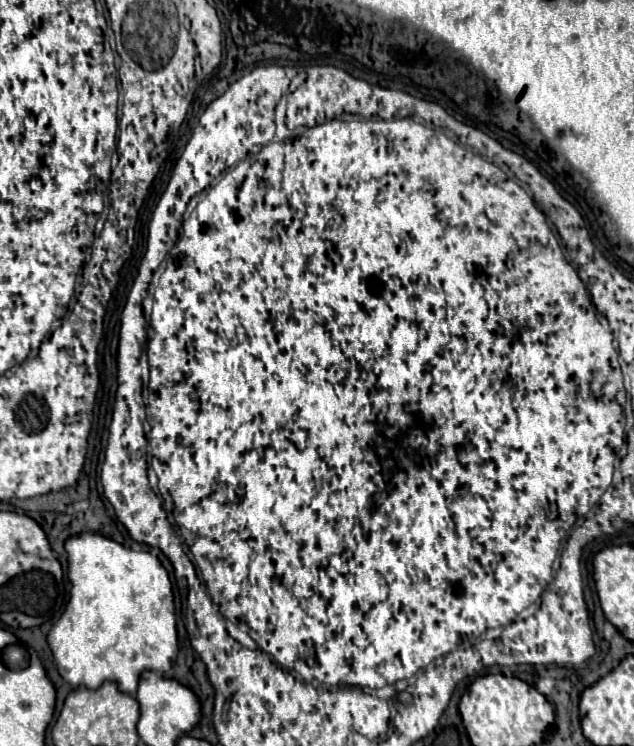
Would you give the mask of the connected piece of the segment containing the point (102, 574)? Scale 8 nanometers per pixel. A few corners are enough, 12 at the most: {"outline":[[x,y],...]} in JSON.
{"outline":[[68,537],[70,599],[46,635],[72,687],[178,653],[156,553]]}

